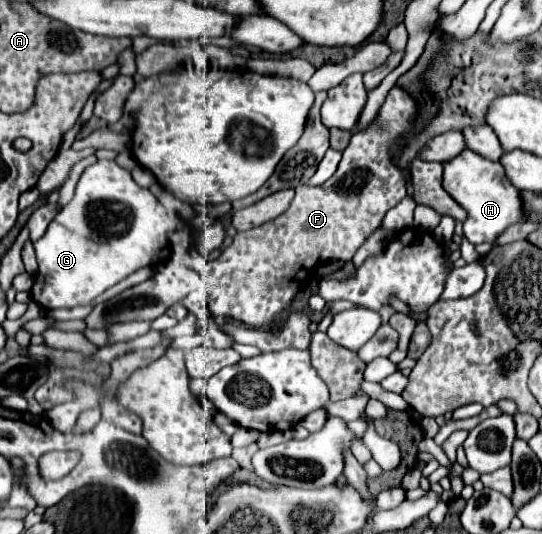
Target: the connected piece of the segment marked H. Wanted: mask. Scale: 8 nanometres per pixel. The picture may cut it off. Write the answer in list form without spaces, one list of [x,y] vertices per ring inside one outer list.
[[[465,149],[457,157],[443,163],[443,189],[469,213],[467,221],[463,223],[465,237],[477,243],[495,243],[495,237],[509,225],[523,221],[523,205],[519,191],[505,181],[505,171],[499,163],[481,157]]]

